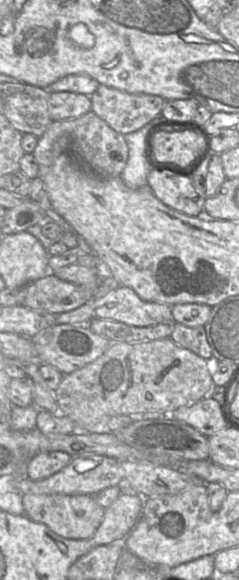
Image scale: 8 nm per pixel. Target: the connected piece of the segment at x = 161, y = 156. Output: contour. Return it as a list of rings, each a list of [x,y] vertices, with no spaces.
[[[192,131],[157,132],[150,139],[150,154],[156,164],[187,166],[201,152],[203,137]]]

